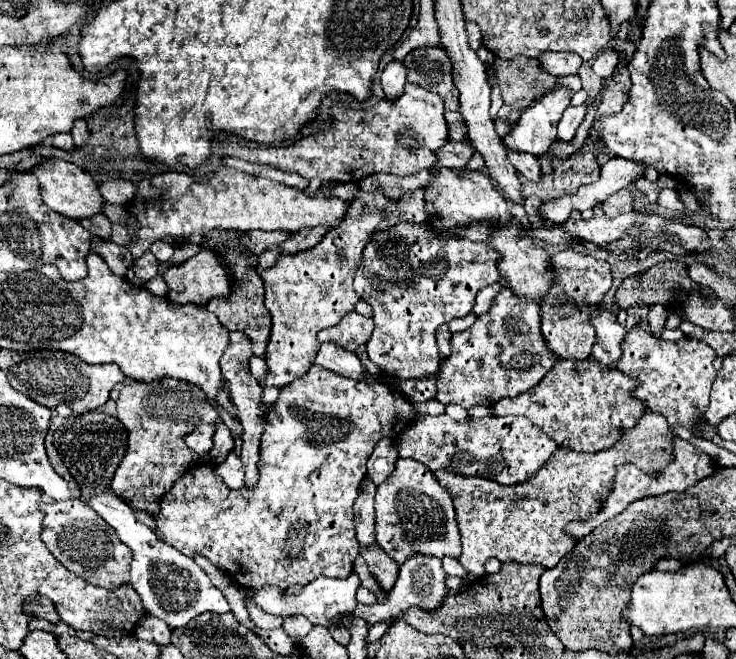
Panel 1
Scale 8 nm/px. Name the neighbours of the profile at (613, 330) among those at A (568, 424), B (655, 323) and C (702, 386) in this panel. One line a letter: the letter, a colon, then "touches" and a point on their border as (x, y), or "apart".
A: touches (601, 364)
B: apart
C: touches (621, 349)

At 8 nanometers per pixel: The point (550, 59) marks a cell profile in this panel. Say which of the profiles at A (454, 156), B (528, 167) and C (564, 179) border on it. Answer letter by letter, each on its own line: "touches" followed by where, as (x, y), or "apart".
A: apart
B: apart
C: apart

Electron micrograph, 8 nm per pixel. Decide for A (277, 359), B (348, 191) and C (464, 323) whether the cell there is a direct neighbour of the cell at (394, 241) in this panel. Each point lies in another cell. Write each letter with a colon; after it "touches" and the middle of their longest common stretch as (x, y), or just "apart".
A: touches (368, 243)
B: apart
C: touches (459, 317)

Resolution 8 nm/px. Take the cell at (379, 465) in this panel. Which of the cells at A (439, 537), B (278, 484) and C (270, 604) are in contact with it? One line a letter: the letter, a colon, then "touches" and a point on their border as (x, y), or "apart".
A: touches (389, 474)
B: touches (372, 452)
C: apart

